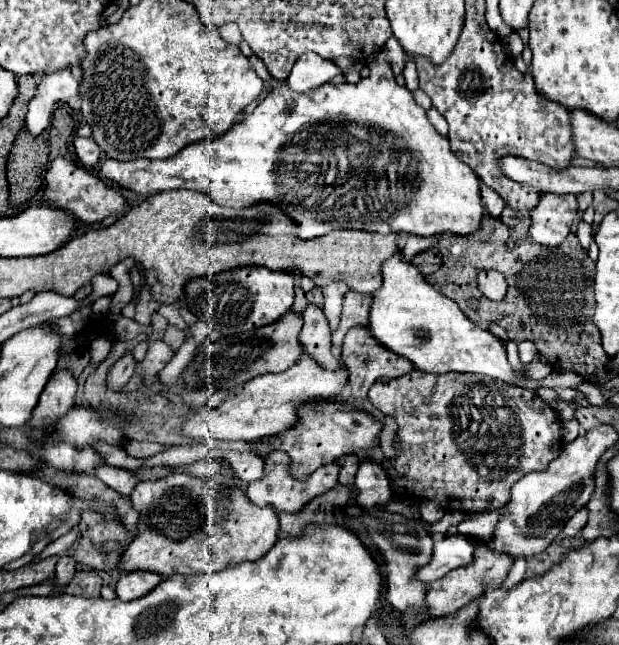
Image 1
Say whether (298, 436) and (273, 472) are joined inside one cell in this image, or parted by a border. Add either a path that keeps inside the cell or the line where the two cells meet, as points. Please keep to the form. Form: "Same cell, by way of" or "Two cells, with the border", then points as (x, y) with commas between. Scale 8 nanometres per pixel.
Two cells, with the border (263, 457), (266, 457), (266, 454), (269, 454), (272, 450), (287, 452), (288, 456), (290, 456), (290, 468), (293, 475), (302, 480)

